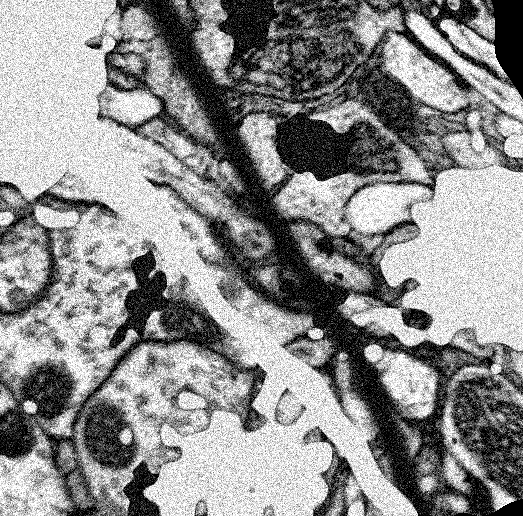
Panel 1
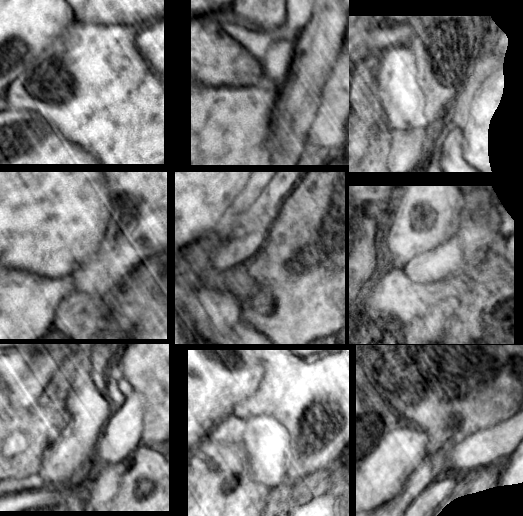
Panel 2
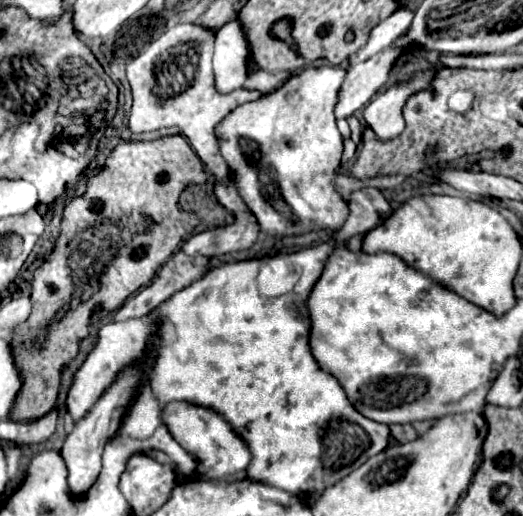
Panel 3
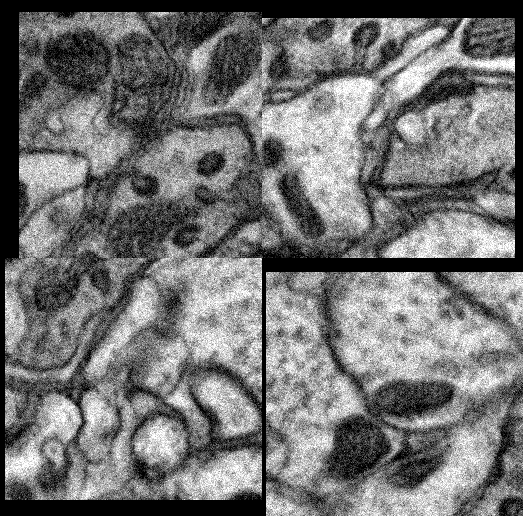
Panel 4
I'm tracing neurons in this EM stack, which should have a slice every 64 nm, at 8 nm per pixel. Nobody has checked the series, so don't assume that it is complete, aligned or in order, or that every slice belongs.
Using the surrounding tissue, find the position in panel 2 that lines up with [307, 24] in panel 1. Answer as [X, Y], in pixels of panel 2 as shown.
[429, 354]

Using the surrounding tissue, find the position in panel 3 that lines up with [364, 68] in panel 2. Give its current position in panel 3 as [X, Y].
[39, 407]

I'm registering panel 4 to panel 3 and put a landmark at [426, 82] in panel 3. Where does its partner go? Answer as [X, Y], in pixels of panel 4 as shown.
[459, 97]

